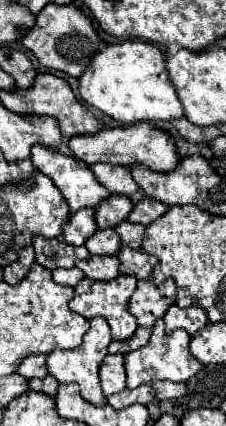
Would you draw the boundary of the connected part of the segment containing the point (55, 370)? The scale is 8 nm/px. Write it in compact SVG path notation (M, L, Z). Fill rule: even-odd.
M97 316L91 320L91 328L87 330L87 334L83 336L83 342L81 346L77 346L75 350L53 350L49 356L47 356L47 368L49 368L49 374L53 374L61 384L69 384L69 382L75 382L79 384L81 388L81 396L95 404L95 406L105 406L107 404L107 398L105 394L101 392L101 386L99 386L99 366L103 362L103 358L107 356L107 346L111 344L111 330L109 330L109 324L105 318Z

